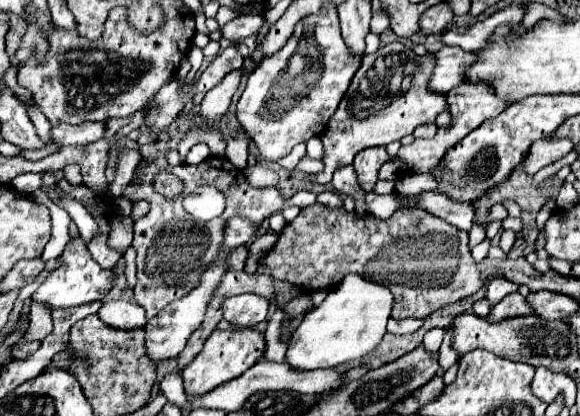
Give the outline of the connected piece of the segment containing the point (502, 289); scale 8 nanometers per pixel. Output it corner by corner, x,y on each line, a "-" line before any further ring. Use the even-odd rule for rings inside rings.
495,277
487,283
487,291
485,291
485,299
491,303
491,305
497,305
505,295
509,293
515,293
517,291
517,285
515,283
509,283
505,281
503,277

